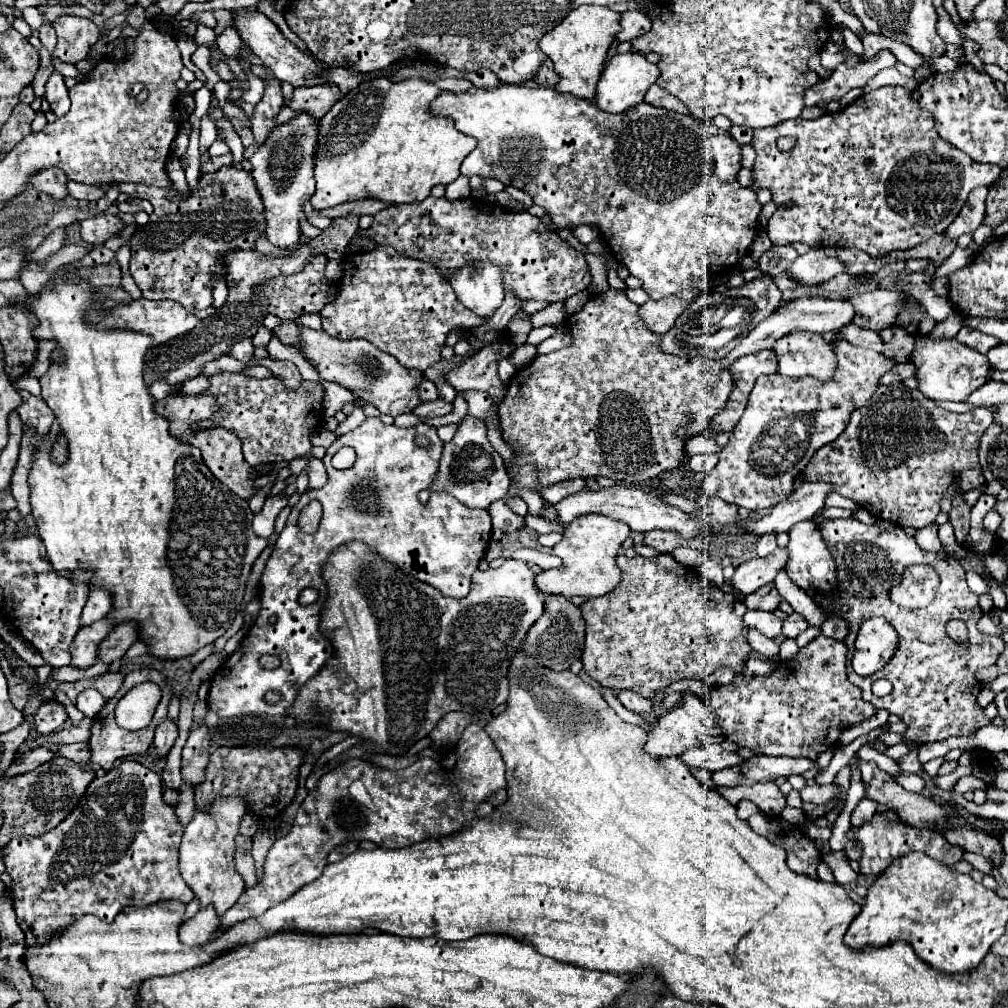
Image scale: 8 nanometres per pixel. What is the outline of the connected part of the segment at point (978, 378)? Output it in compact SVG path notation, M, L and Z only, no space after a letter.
M923 338L923 346L915 346L911 354L913 364L917 366L919 390L931 400L951 400L965 402L977 388L981 388L989 378L989 362L985 354L979 354L955 338L949 340L929 340Z

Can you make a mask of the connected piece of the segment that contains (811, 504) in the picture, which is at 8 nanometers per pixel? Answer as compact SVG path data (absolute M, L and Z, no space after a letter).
M825 482L803 484L787 500L771 508L767 516L759 520L737 520L737 526L743 530L743 534L751 534L755 538L771 532L789 532L791 526L795 526L797 522L813 518L813 514L825 506L825 496L829 492L831 486L827 486Z

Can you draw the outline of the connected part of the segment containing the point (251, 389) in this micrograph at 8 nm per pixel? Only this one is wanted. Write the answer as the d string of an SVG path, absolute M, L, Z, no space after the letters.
M219 372L209 378L209 388L205 394L215 396L217 402L217 412L211 418L213 426L227 428L229 432L237 434L237 438L243 444L243 454L245 462L251 464L253 468L267 464L267 462L291 462L295 458L305 458L311 454L313 444L311 444L311 434L323 426L325 420L325 410L323 410L323 384L321 382L307 382L301 380L299 388L289 390L283 382L281 376L269 376L269 378L247 378L243 374L231 374L231 372Z

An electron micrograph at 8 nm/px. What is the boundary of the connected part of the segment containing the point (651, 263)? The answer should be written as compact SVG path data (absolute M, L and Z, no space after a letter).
M501 84L495 90L481 90L481 88L471 88L469 92L443 92L433 104L431 110L439 116L449 116L455 120L457 128L463 134L469 134L477 138L477 148L467 156L467 162L461 164L461 174L463 176L481 176L481 178L495 178L503 182L505 186L519 188L527 192L533 202L541 208L547 210L551 216L553 224L557 228L571 228L579 224L589 224L597 226L601 236L613 240L605 240L619 264L623 264L635 278L643 282L643 288L651 298L663 298L667 294L679 294L681 298L695 298L697 292L691 288L699 280L709 280L711 274L723 274L725 270L737 266L749 252L749 246L755 238L757 230L757 216L761 212L761 204L757 202L757 194L753 192L753 174L747 168L741 168L741 146L729 136L729 132L719 130L713 122L707 120L697 120L687 114L679 114L667 108L657 108L647 102L641 102L639 106L623 112L623 114L603 114L591 106L591 100L577 98L573 94L563 94L557 92L555 88L529 88L521 84Z

